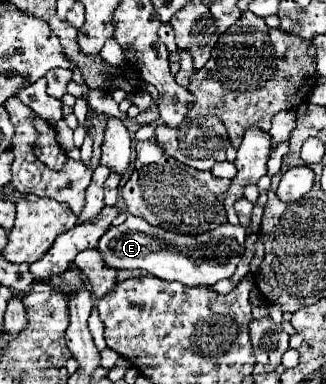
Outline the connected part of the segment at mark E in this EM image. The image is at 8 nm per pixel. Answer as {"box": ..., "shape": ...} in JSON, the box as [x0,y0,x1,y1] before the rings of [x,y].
{"box":[97,215,247,285],"shape":[[[129,215],[123,225],[119,225],[119,227],[111,225],[105,231],[105,235],[97,243],[97,251],[101,253],[103,263],[111,269],[117,269],[117,271],[147,271],[163,281],[179,281],[183,285],[215,285],[217,281],[227,279],[235,273],[239,257],[245,253],[245,247],[243,247],[245,235],[247,235],[247,227],[229,225],[229,223],[221,225],[219,229],[213,229],[211,233],[177,235],[177,233],[169,233],[159,227],[153,227],[147,221],[143,221],[141,217]]]}

